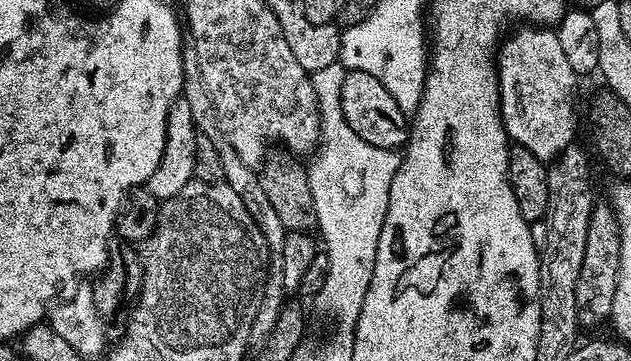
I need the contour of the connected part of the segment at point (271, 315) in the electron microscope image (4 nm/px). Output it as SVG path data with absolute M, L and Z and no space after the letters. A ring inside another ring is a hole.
M192 44L183 47L182 73L182 99L188 102L188 106L191 107L194 125L216 147L216 154L219 155L220 162L223 163L225 181L232 186L232 190L236 191L236 194L239 194L240 200L244 203L244 208L248 210L249 217L255 222L257 229L264 236L265 244L269 247L269 268L266 271L265 284L257 302L256 314L254 315L252 330L250 331L251 337L264 338L272 332L276 319L279 318L280 310L288 298L288 293L284 286L284 273L282 272L282 255L284 254L284 238L286 237L287 229L280 221L268 197L263 194L255 171L243 162L243 159L233 149L232 144L218 131L218 115L215 112L215 107L212 106L211 98L208 97L207 88L203 84L202 75L199 72L199 59L196 58L195 48Z

